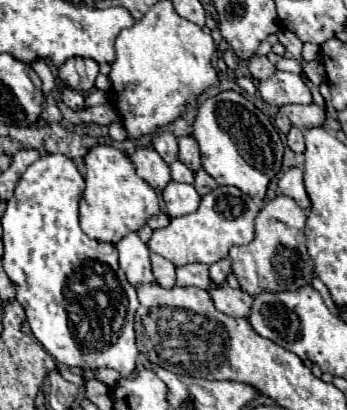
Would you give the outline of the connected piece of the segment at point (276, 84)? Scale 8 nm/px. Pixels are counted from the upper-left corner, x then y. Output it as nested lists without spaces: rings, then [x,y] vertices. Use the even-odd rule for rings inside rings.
[[[276,71],[270,79],[258,83],[258,91],[262,99],[270,105],[310,105],[312,93],[296,73]]]

